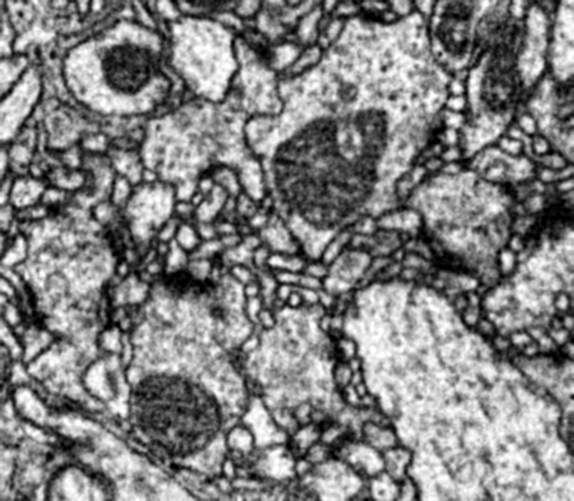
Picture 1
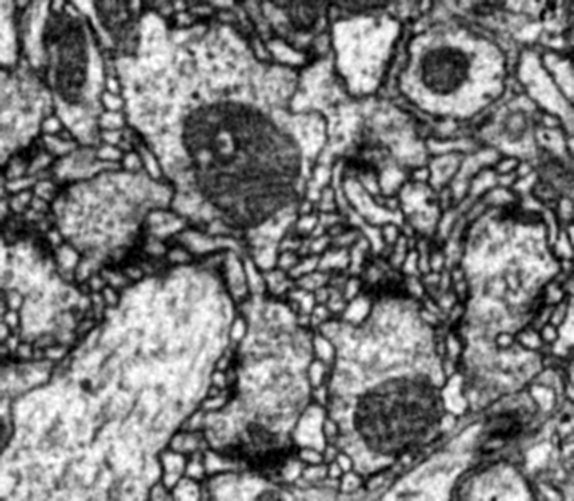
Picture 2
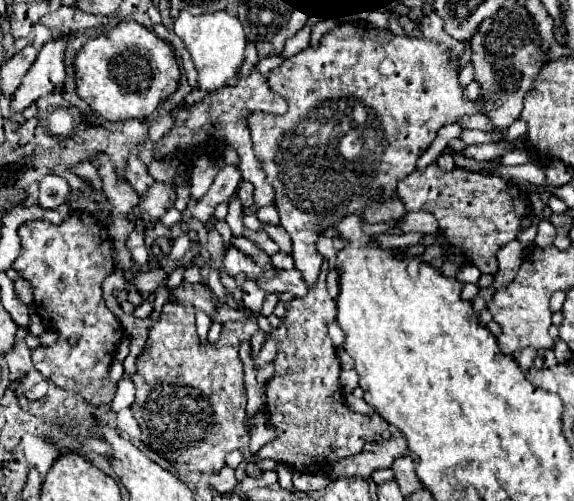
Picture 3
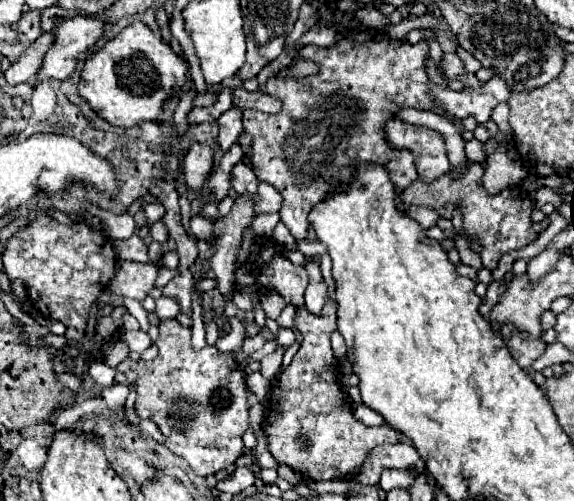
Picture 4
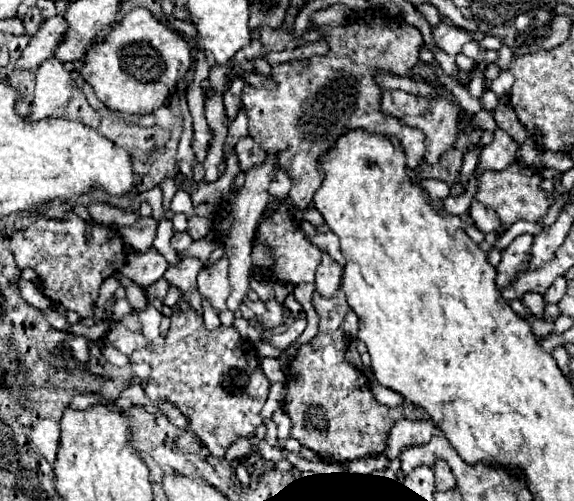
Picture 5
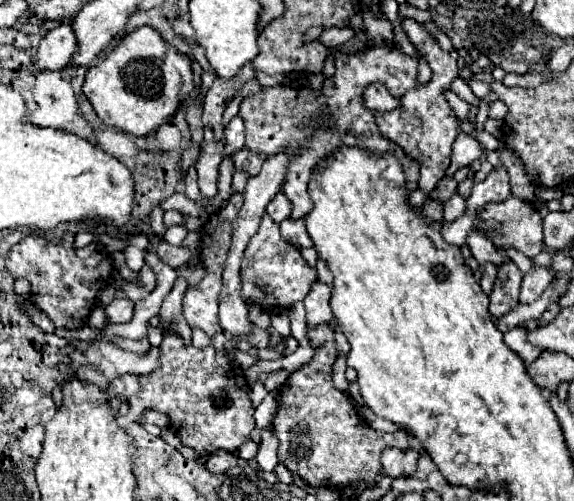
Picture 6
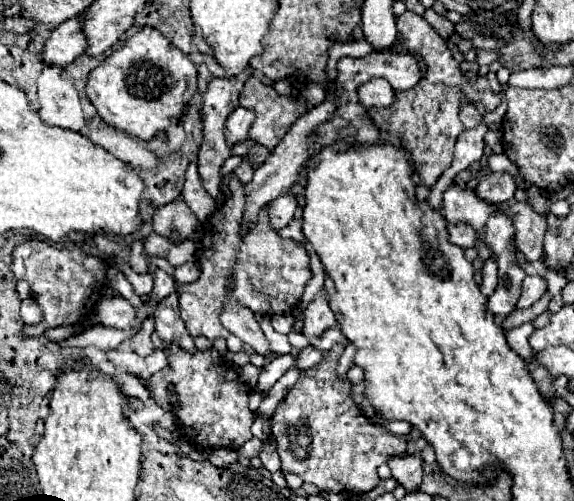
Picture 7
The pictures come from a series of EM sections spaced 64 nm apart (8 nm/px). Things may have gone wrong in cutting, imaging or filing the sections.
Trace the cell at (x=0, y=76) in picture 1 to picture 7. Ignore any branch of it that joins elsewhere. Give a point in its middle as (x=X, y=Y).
(x=67, y=42)

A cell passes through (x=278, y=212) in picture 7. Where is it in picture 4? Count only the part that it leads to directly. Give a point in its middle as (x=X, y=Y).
(x=269, y=201)

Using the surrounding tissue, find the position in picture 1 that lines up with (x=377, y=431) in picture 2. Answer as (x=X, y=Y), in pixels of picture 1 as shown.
(x=196, y=431)

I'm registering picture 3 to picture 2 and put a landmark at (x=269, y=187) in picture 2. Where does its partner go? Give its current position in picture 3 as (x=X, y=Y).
(x=304, y=187)

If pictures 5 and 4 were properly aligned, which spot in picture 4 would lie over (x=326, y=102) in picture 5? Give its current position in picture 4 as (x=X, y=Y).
(x=322, y=124)

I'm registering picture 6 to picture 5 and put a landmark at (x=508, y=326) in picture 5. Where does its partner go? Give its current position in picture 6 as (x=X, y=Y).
(x=496, y=355)

